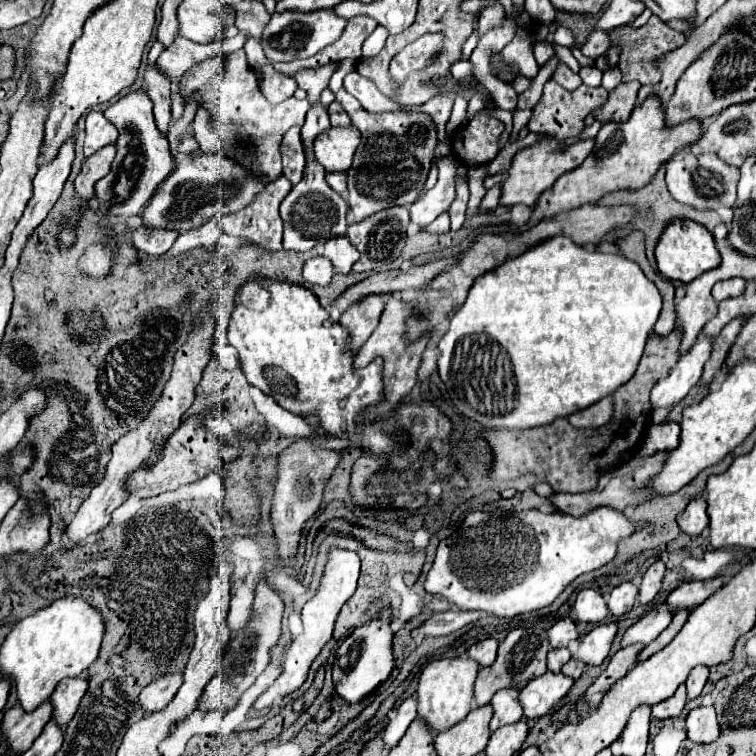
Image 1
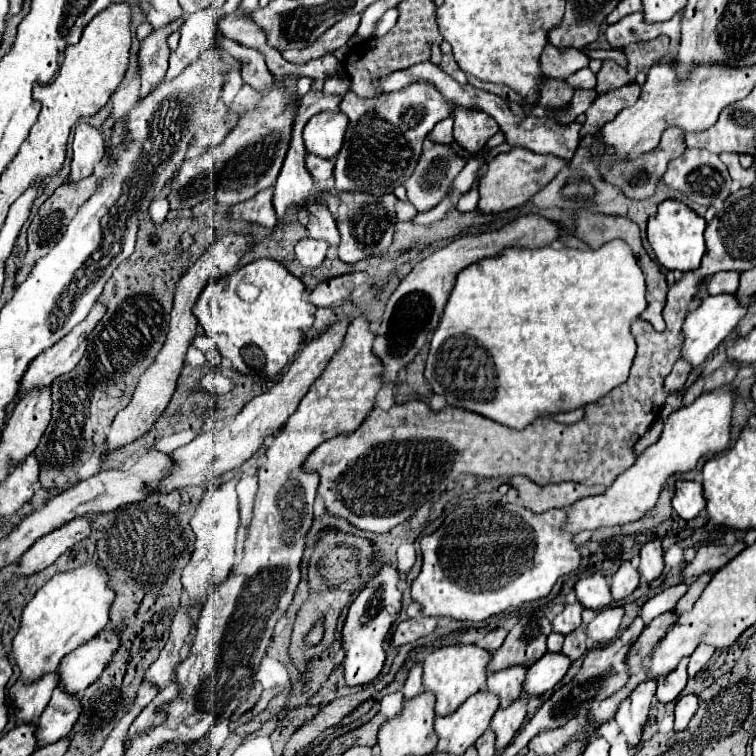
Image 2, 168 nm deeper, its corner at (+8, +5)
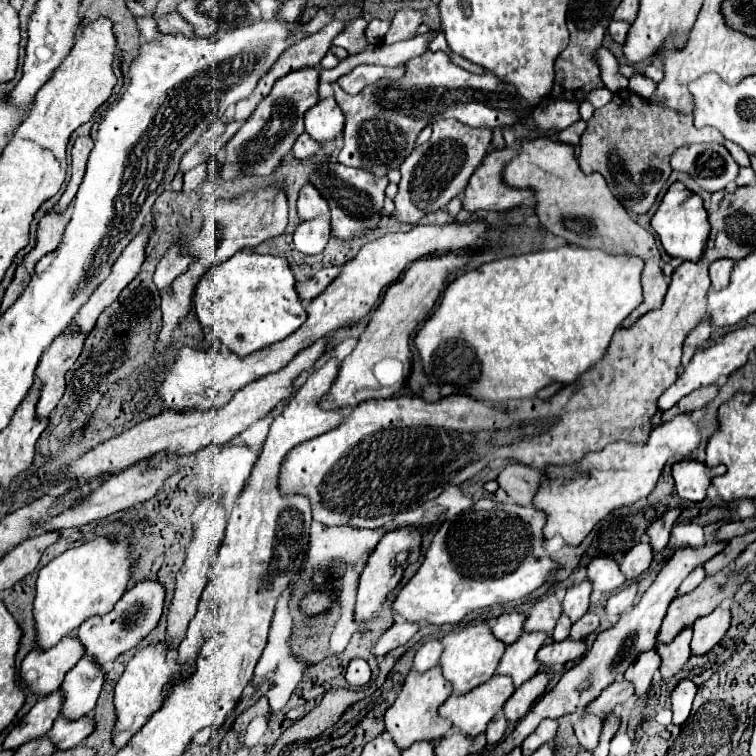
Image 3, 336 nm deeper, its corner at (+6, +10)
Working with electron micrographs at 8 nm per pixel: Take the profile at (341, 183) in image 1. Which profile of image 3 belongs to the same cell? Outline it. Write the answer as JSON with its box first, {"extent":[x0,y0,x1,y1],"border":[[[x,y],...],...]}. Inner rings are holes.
{"extent":[292,132,322,160],"border":[[[304,132],[304,134],[298,136],[298,140],[296,140],[294,148],[292,148],[292,154],[294,154],[298,160],[308,160],[308,158],[314,158],[314,156],[322,154],[322,146]]]}

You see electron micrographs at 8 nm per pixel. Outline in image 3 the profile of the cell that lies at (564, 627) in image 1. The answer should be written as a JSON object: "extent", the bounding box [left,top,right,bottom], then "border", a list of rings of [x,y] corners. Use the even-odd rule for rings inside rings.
{"extent":[562,580,592,620],"border":[[[584,580],[582,584],[578,586],[572,586],[568,588],[566,596],[564,596],[564,602],[562,602],[562,612],[572,620],[580,620],[586,612],[588,612],[588,598],[590,598],[590,590],[592,590],[592,584],[588,580]]]}

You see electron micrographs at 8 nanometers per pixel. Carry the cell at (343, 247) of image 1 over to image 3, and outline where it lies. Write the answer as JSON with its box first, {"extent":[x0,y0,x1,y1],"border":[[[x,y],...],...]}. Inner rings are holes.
{"extent":[298,184,330,220],"border":[[[306,184],[298,196],[298,216],[302,220],[312,220],[316,216],[328,216],[328,214],[330,214],[330,208],[326,200],[312,184]]]}

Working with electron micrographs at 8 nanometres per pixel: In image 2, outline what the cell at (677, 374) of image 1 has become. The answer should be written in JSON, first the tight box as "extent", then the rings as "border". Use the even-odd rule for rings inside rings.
{"extent":[682,295,748,367],"border":[[[706,295],[694,309],[690,309],[686,321],[684,321],[684,345],[682,345],[682,357],[692,363],[692,367],[698,367],[738,325],[738,321],[746,315],[748,305],[740,303],[736,295]]]}

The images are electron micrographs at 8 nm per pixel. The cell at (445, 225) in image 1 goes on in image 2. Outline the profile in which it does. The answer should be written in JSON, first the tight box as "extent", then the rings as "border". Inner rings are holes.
{"extent":[396,201,416,221],"border":[[[396,201],[396,219],[398,221],[410,221],[416,215],[416,209],[410,203]]]}

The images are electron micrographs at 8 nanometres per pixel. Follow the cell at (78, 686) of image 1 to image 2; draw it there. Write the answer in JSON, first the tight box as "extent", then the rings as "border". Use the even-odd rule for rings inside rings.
{"extent":[58,627,120,693],"border":[[[106,627],[90,641],[76,647],[74,653],[68,653],[62,659],[58,667],[60,681],[72,693],[84,691],[90,683],[94,683],[100,677],[100,673],[112,661],[118,647],[120,647],[120,631]]]}

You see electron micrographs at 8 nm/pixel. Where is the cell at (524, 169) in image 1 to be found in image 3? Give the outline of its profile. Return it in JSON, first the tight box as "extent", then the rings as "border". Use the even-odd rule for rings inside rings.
{"extent":[464,148,534,212],"border":[[[514,148],[494,150],[484,158],[480,168],[472,174],[466,190],[464,190],[464,210],[476,212],[504,212],[518,206],[524,200],[534,198],[532,188],[514,188],[508,186],[502,178],[504,166],[520,154]]]}

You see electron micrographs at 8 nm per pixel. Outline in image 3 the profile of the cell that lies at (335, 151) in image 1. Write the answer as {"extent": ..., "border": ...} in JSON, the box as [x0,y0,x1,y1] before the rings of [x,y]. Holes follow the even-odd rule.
{"extent":[304,98,344,142],"border":[[[324,98],[318,100],[318,104],[306,112],[304,124],[306,132],[316,142],[330,142],[336,140],[344,130],[344,112],[340,110],[334,98]]]}

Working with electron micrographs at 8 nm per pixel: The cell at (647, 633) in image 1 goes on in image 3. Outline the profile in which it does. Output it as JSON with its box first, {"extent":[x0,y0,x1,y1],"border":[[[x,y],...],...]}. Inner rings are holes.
{"extent":[678,566,706,596],"border":[[[700,566],[700,568],[696,568],[694,572],[690,572],[688,574],[688,578],[680,584],[680,588],[678,588],[678,596],[684,596],[684,594],[688,594],[688,592],[692,592],[702,580],[704,580],[706,576],[704,576],[704,568]]]}

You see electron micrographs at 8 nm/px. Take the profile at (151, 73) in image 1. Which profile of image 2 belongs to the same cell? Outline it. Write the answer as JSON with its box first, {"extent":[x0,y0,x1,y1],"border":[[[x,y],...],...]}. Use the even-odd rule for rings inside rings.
{"extent":[140,17,184,97],"border":[[[178,17],[176,21],[154,29],[140,47],[140,67],[142,67],[142,89],[140,89],[140,97],[146,97],[146,93],[150,93],[150,89],[164,79],[166,69],[168,69],[168,55],[170,49],[166,45],[166,39],[170,33],[178,31],[180,25],[184,23],[184,17]]]}

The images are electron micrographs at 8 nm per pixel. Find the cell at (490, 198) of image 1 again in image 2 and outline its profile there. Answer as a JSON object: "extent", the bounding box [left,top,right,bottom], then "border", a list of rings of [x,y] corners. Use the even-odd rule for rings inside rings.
{"extent":[456,187,478,213],"border":[[[472,187],[468,193],[460,195],[460,199],[456,203],[456,209],[460,213],[466,213],[466,211],[474,211],[476,205],[478,205],[478,191],[476,191],[476,187]]]}

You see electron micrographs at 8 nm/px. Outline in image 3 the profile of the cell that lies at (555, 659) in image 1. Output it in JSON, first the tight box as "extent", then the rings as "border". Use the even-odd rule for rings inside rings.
{"extent":[552,616,572,642],"border":[[[560,616],[558,624],[556,624],[556,628],[554,628],[554,636],[552,636],[552,638],[554,638],[556,642],[566,640],[568,634],[570,634],[570,626],[572,626],[572,622],[570,622],[566,616]]]}

